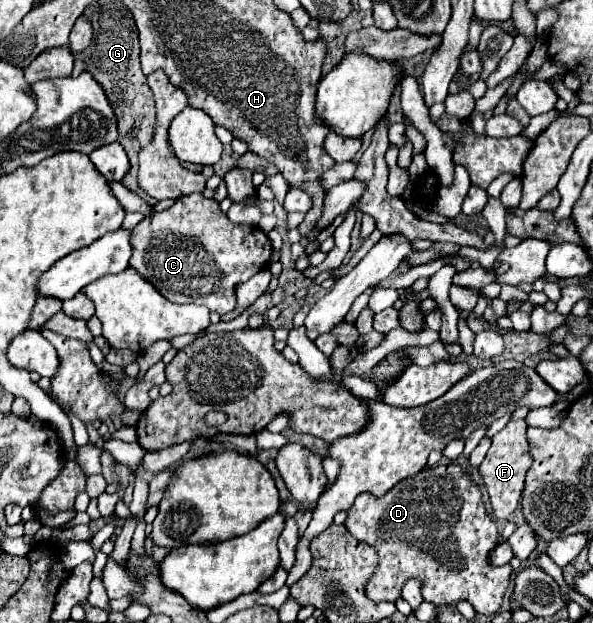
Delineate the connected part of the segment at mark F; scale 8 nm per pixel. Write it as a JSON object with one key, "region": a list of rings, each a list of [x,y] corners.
{"region":[[[523,419],[509,421],[507,427],[493,437],[493,443],[487,451],[487,457],[485,457],[483,465],[479,467],[485,489],[487,489],[489,499],[491,499],[493,519],[497,519],[497,521],[509,521],[511,519],[511,515],[517,509],[517,503],[521,499],[521,491],[523,491],[523,485],[525,485],[525,475],[527,475],[531,463],[533,463],[533,457],[529,453],[527,423]]]}

